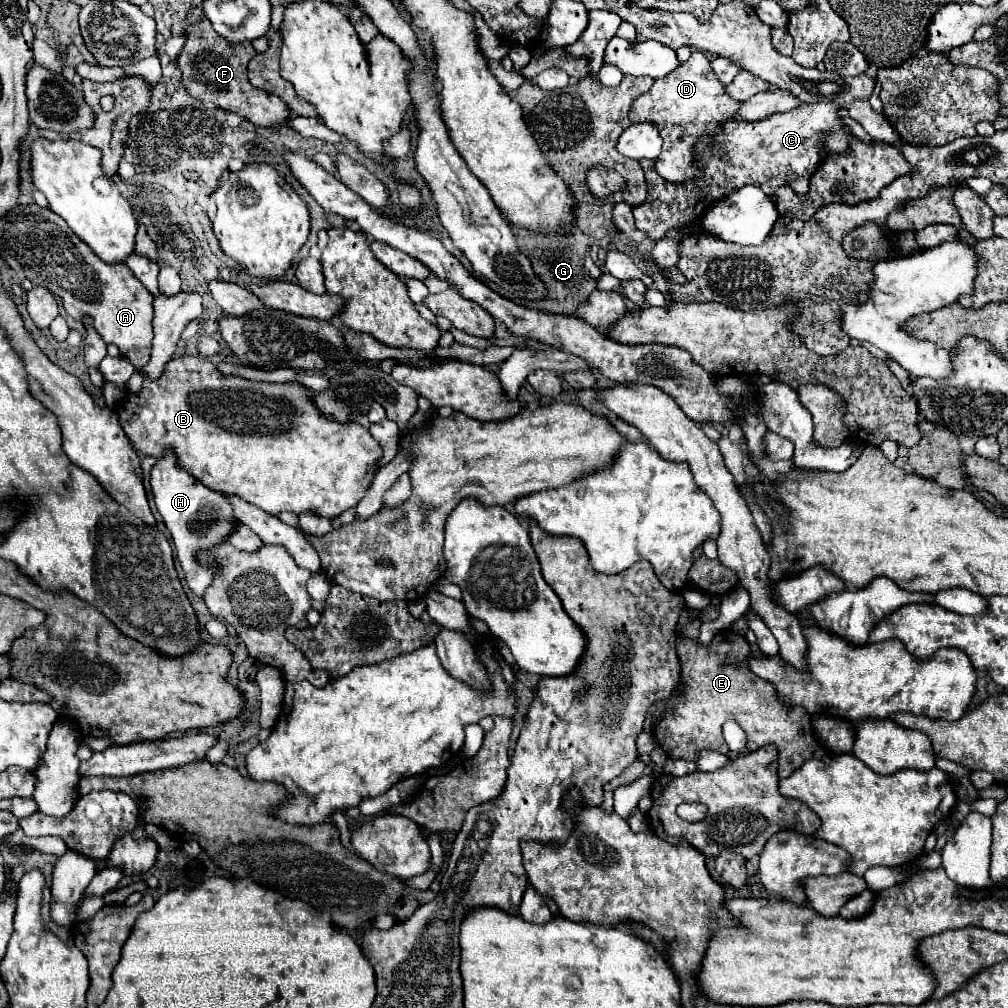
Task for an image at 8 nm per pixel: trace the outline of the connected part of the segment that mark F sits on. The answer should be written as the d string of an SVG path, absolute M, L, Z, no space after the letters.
M202 18L198 24L190 26L184 36L186 36L186 44L176 60L182 72L182 84L188 96L200 102L212 102L224 110L232 110L256 126L282 124L288 118L288 108L278 96L258 90L248 82L246 66L250 58L256 56L256 50L252 48L250 42L228 44L228 40L220 40L212 24L208 24L208 18Z

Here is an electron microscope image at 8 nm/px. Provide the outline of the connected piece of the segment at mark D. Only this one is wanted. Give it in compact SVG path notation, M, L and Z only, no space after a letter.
M692 50L688 62L684 62L668 76L656 80L644 96L638 96L632 102L630 122L650 120L660 128L664 146L662 154L656 160L656 172L670 182L682 182L696 176L698 172L698 168L692 162L692 146L696 144L698 136L714 134L720 128L720 124L732 120L732 114L736 110L738 102L724 92L724 84L720 84L714 72L710 70L708 56L700 50Z

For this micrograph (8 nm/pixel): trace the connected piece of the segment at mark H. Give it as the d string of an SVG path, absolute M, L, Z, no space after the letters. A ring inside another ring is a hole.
M168 452L164 460L158 460L154 464L150 484L152 484L156 508L162 514L164 524L174 538L178 560L182 564L182 570L186 572L186 584L194 594L202 596L206 588L214 582L214 578L222 572L222 568L218 562L200 562L198 556L202 552L212 552L214 548L224 544L228 536L236 532L236 524L240 524L240 520L234 516L230 498L226 494L206 488L200 480L196 480L188 472L176 468L176 460L172 452Z

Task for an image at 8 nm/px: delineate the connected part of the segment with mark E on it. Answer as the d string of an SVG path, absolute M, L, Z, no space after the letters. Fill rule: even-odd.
M734 630L718 632L708 646L698 646L688 638L678 640L676 650L682 662L684 688L668 706L668 712L674 710L676 714L670 716L666 712L654 726L654 736L666 756L676 760L696 760L702 748L728 754L728 746L722 738L722 724L736 720L746 732L746 746L758 748L762 744L774 744L778 748L778 776L788 778L792 770L800 768L806 760L824 758L828 750L814 738L812 716L804 708L788 708L778 700L774 688L766 680L738 666L746 658L746 648L750 648L748 640Z

